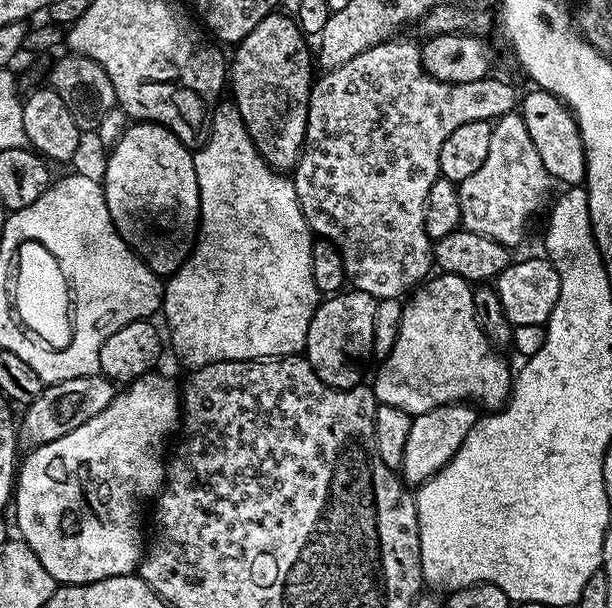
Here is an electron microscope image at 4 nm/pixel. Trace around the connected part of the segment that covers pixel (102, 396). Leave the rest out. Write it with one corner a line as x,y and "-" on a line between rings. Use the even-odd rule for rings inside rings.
102,374
85,378
69,378
69,382
57,382
44,386
37,398
22,409
21,419
17,424
17,436
20,441
34,450
41,444
48,444
57,438
65,438
77,426
85,426
89,418
97,418
109,402
113,402
116,385

